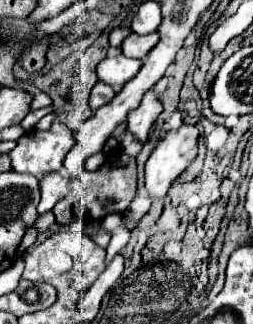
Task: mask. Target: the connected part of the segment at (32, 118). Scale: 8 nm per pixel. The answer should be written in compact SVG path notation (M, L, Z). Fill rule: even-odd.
M45 107L45 109L37 109L37 111L29 111L27 113L27 117L21 121L21 127L25 129L25 131L31 131L31 129L35 129L35 125L39 123L39 119L41 117L45 117L47 113L51 113L53 109L51 107Z

